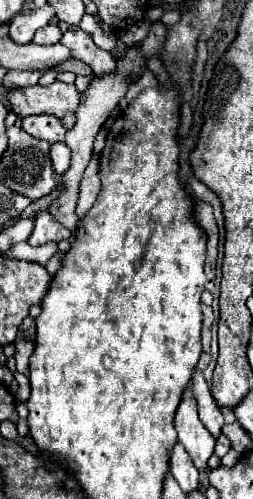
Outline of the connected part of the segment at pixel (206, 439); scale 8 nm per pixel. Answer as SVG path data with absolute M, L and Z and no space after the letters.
M186 388L184 398L182 398L182 402L176 410L174 426L176 426L176 432L178 432L178 442L186 448L194 466L198 470L206 470L208 468L208 458L214 452L216 440L198 418L196 400L194 400L190 388Z

